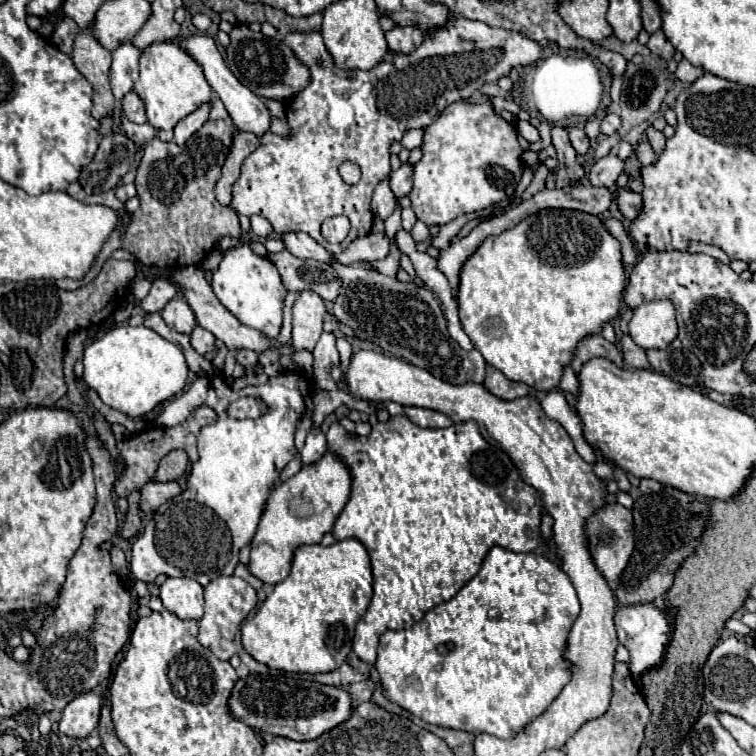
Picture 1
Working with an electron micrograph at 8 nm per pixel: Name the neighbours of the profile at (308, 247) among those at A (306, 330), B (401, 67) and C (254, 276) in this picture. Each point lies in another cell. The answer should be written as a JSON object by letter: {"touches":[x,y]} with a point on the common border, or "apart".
{"A":"apart","B":{"touches":[312,238]},"C":"apart"}

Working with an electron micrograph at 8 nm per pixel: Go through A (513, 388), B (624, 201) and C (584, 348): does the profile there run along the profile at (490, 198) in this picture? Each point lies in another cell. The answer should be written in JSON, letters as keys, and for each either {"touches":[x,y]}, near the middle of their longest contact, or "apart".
{"A":"apart","B":"apart","C":"apart"}

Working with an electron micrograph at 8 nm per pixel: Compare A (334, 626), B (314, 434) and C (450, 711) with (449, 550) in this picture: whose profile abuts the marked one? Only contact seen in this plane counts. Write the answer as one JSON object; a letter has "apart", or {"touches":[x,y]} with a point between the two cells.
{"A":{"touches":[372,581]},"B":{"touches":[326,441]},"C":{"touches":[453,596]}}

